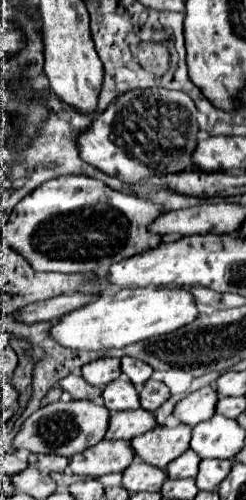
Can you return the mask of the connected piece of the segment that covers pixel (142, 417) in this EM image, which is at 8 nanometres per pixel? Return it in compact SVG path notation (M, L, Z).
M135 409L135 411L117 411L109 419L109 429L105 433L105 439L123 439L129 441L135 435L143 435L155 427L155 417L153 413L145 409Z

